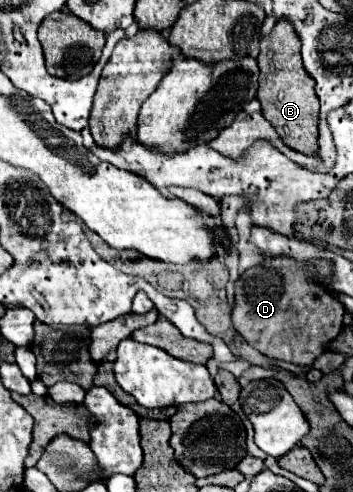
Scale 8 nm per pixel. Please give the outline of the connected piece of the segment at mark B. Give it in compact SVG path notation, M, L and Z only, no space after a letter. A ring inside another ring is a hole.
M278 19L272 33L266 35L260 43L258 67L260 67L260 87L258 101L262 103L264 117L278 129L282 141L306 155L316 153L316 137L318 137L318 97L314 93L314 81L306 73L300 57L300 41L298 33L294 33L294 25L286 19Z

